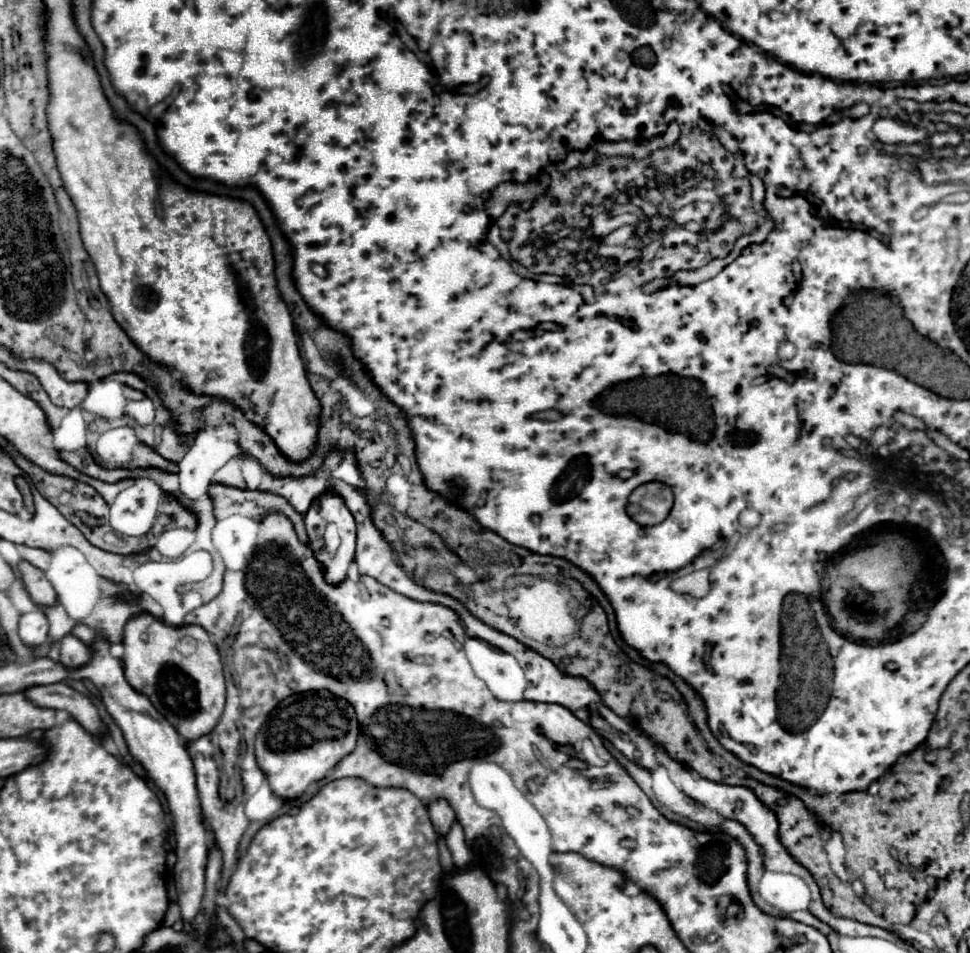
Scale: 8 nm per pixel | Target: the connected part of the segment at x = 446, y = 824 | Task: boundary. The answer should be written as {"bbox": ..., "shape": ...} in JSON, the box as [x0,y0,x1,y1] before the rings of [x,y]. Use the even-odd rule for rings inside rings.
{"bbox":[427,799,455,837],"shape":[[[441,799],[441,801],[433,801],[427,809],[429,809],[429,817],[431,817],[431,823],[433,823],[437,835],[445,837],[445,835],[449,833],[451,825],[455,823],[455,813],[453,813],[453,809],[451,809],[449,803],[443,801],[443,799]]]}

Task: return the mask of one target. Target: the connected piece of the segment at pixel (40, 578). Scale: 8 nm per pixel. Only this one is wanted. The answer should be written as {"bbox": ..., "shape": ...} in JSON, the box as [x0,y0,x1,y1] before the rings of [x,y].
{"bbox":[19,561,57,605],"shape":[[[19,561],[19,571],[23,575],[25,589],[35,605],[55,605],[57,597],[53,591],[53,585],[47,581],[45,573],[27,561]]]}

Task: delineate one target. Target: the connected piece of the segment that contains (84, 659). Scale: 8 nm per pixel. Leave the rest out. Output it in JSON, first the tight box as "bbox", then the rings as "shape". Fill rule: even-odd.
{"bbox":[61,635,91,671],"shape":[[[67,635],[61,639],[61,663],[73,671],[73,669],[79,669],[83,665],[87,665],[91,659],[91,653],[89,649],[73,635]]]}

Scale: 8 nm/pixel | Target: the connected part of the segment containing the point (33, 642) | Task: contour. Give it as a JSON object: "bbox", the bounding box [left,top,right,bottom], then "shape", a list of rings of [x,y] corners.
{"bbox":[19,611,49,649],"shape":[[[31,611],[25,613],[19,619],[19,637],[25,647],[35,649],[47,641],[49,633],[49,619],[45,617],[43,611]]]}

